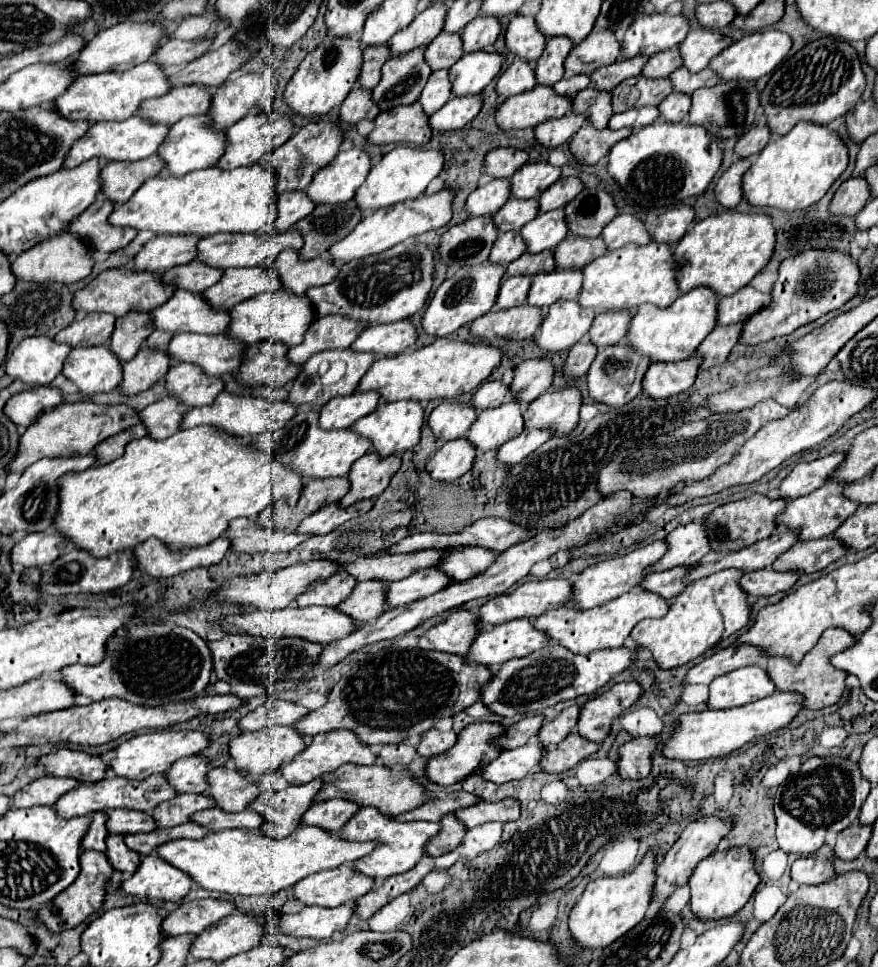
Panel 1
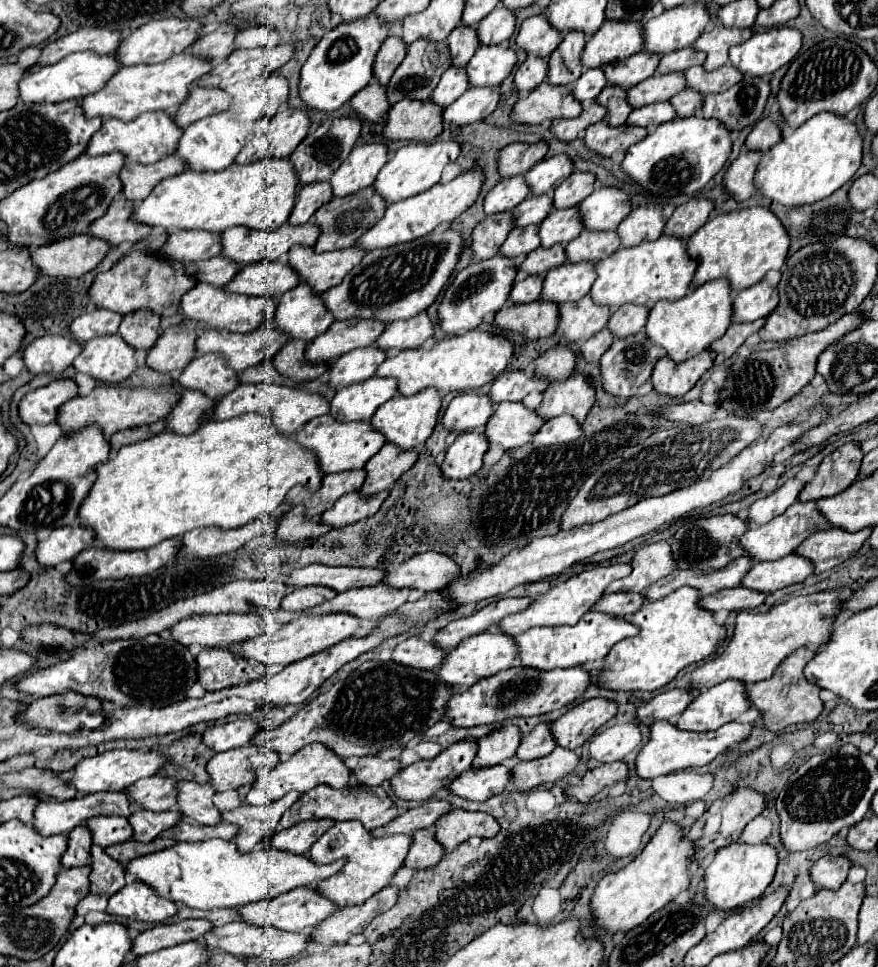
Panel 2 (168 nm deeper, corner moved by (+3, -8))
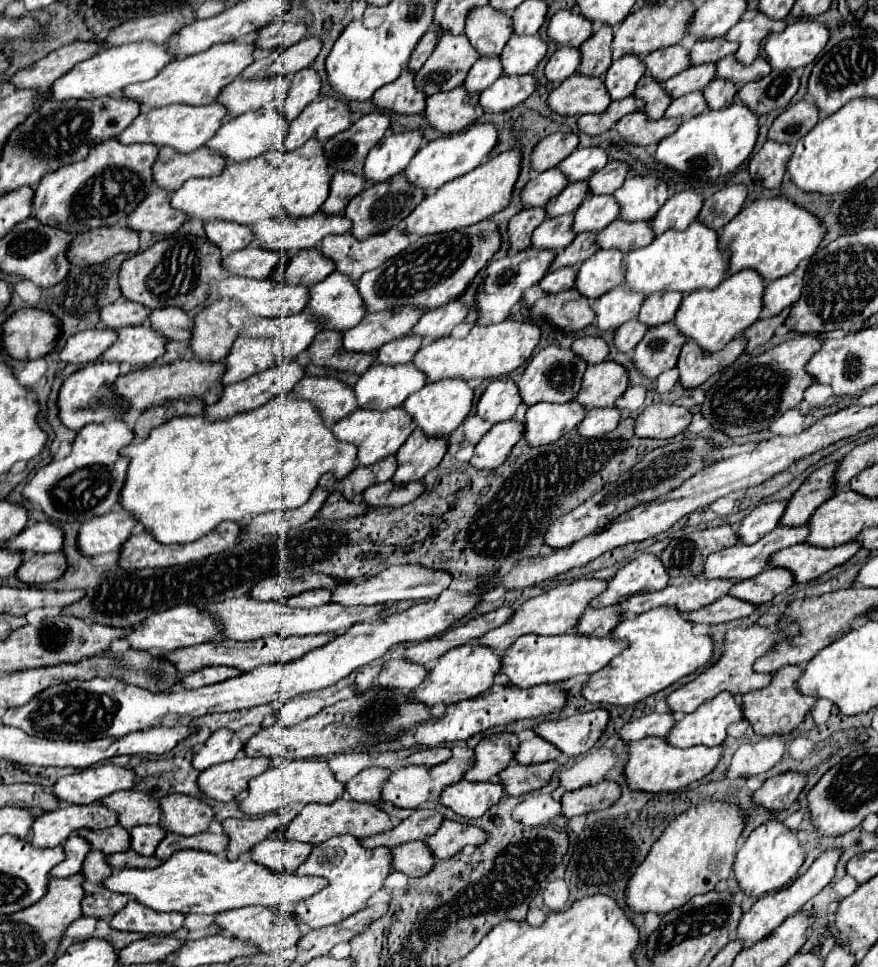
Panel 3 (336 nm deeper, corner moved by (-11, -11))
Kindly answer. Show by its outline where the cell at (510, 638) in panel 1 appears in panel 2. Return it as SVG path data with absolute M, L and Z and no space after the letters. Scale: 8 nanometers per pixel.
M485 631L481 635L473 635L467 637L465 641L461 641L461 645L457 645L455 649L451 649L443 663L441 669L437 669L437 677L441 677L441 681L445 681L445 685L449 687L457 687L457 689L465 689L485 677L491 677L503 669L509 669L517 663L517 645L511 637L505 637L501 631Z

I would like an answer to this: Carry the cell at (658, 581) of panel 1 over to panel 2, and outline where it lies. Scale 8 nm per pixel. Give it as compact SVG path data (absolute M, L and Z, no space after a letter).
M621 591L621 593L609 593L603 595L597 605L593 605L591 611L599 613L609 613L613 617L629 617L635 613L641 605L645 603L645 597L641 593L631 593L631 591Z

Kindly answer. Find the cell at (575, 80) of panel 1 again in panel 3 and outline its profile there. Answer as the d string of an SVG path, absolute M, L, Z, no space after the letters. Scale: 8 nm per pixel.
M623 56L609 66L603 84L611 100L621 100L633 94L635 84L643 74L645 74L645 66L639 56Z

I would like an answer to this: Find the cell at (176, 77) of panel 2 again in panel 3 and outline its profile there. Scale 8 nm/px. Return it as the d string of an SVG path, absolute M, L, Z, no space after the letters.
M251 42L215 44L201 54L193 54L187 56L185 60L169 62L159 72L159 76L123 88L121 96L137 102L139 106L151 106L151 108L161 108L169 104L211 104L215 102L219 90L227 86L231 80L235 80L243 72L243 68L247 68L251 62L253 62Z

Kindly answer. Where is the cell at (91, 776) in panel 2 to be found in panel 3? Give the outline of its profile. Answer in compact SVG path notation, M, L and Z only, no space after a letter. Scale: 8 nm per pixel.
M97 764L77 774L59 778L53 786L53 794L69 804L91 804L103 800L111 792L131 790L135 784L135 770L115 764Z

